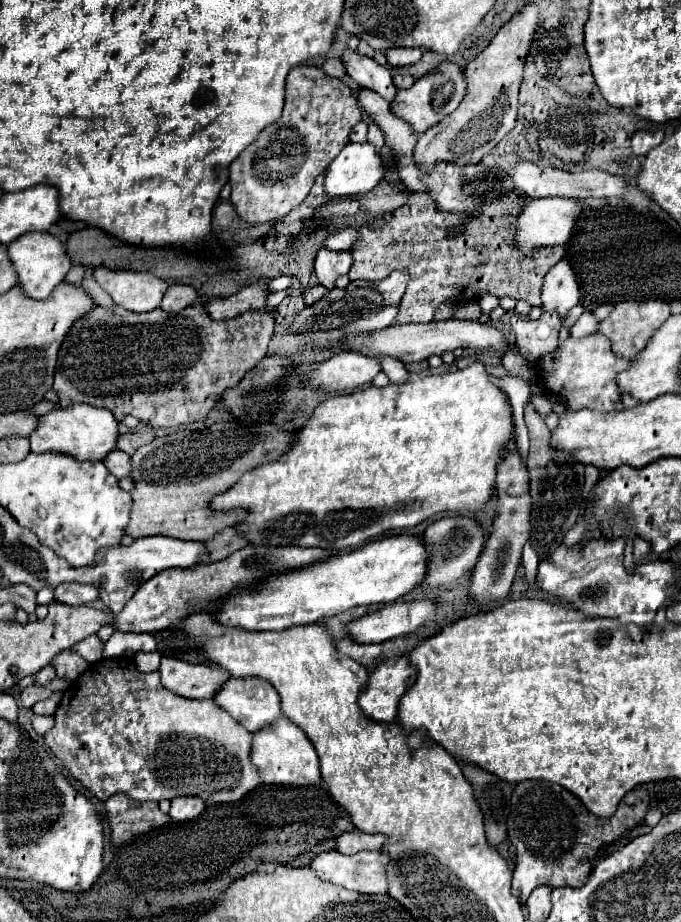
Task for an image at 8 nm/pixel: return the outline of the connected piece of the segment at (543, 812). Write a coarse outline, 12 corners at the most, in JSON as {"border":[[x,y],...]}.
{"border":[[514,786],[514,896],[580,888],[606,844],[644,824],[646,788],[610,818],[566,788]]}

